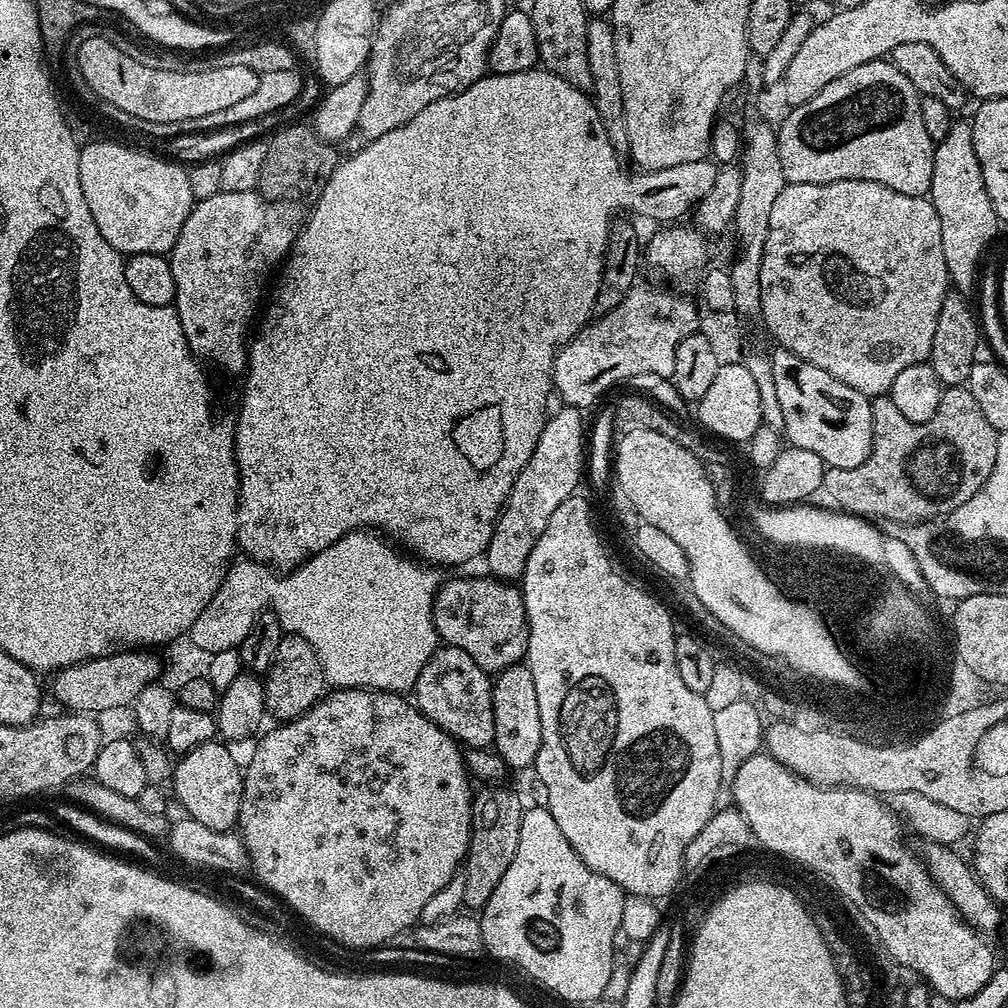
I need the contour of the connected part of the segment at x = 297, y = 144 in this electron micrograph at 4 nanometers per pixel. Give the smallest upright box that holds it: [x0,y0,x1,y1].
[258,122,338,200]

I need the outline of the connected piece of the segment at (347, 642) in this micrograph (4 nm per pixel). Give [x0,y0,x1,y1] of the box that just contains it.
[306,530,442,693]

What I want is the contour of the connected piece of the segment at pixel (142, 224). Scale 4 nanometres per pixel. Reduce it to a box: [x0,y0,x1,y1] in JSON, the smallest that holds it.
[80,144,194,258]

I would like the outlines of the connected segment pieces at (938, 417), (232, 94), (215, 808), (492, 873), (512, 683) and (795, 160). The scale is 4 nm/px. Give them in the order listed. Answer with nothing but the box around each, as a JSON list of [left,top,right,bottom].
[[822,387,998,526],[74,37,260,124],[171,739,244,832],[462,786,525,910],[492,662,542,769],[776,59,934,197]]

